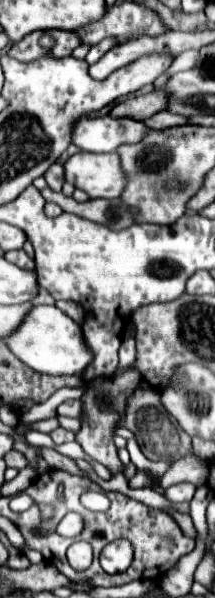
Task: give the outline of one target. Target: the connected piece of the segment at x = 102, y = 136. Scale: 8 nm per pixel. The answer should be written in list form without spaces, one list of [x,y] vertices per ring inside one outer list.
[[[81,118],[81,124],[73,128],[73,144],[85,152],[117,152],[123,144],[139,144],[147,138],[151,128],[133,118]]]

